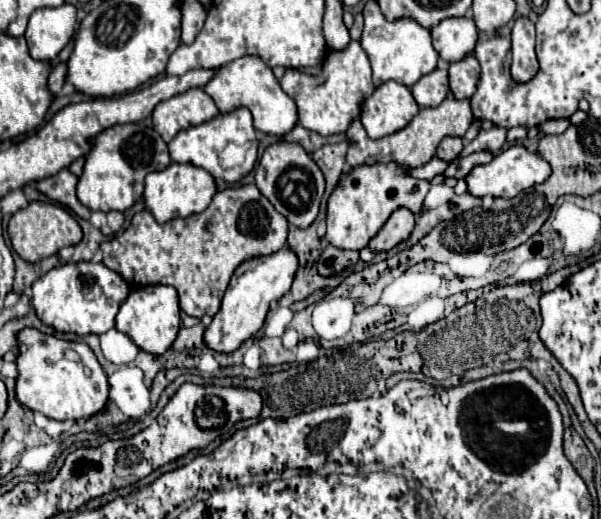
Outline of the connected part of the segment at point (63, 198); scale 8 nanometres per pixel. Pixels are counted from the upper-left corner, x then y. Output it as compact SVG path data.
M61 169L59 173L45 177L41 181L37 181L37 189L41 193L45 193L49 199L59 201L61 205L69 207L71 211L75 211L79 217L89 219L89 209L85 205L79 203L79 199L75 197L75 181L79 181L69 169Z

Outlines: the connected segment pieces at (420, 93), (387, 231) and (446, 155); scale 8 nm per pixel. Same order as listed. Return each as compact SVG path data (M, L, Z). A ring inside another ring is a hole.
M435 69L435 71L423 75L409 89L411 89L411 95L413 95L413 99L417 101L419 107L435 107L435 105L439 105L445 99L447 91L449 91L447 69Z
M399 207L391 213L391 217L385 221L385 225L379 229L379 233L369 241L369 247L375 253L389 251L411 235L413 225L415 225L415 215L407 207Z
M445 137L437 147L437 157L443 161L453 161L455 157L459 157L461 149L463 149L463 143L459 137Z

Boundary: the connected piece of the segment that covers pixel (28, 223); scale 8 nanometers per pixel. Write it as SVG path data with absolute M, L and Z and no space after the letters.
M31 201L27 207L13 213L7 233L9 233L11 245L19 253L19 257L23 257L25 261L31 261L31 263L41 261L49 255L55 255L59 249L63 249L67 245L77 245L83 239L83 231L79 227L79 223L73 219L73 215L67 209L63 209L61 205L43 203L43 201Z

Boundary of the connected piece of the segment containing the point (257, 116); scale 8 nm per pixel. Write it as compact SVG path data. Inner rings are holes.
M245 55L231 63L221 65L215 69L215 77L211 77L203 91L215 101L221 113L227 113L237 107L247 107L253 115L255 129L271 135L283 135L291 131L291 127L297 123L297 109L295 101L279 87L279 81L275 79L271 67L257 55Z

